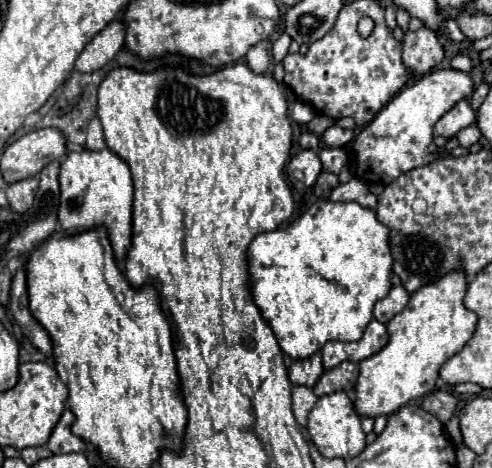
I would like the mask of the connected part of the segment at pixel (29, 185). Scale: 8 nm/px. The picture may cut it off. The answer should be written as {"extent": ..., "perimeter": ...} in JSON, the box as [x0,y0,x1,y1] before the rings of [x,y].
{"extent":[6,177,38,213],"perimeter":[[[30,177],[28,181],[18,181],[18,183],[8,185],[6,197],[10,201],[12,211],[16,211],[16,213],[28,211],[32,207],[36,191],[38,191],[38,179],[34,179],[34,177]]]}

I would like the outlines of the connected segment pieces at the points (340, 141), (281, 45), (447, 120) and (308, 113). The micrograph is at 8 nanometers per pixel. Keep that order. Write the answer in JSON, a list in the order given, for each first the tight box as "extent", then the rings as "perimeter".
[{"extent":[322,125,354,147],"perimeter":[[[332,125],[332,127],[326,129],[324,135],[322,135],[322,141],[324,141],[324,145],[328,145],[328,147],[346,147],[346,145],[352,143],[352,139],[354,139],[354,131],[342,129],[342,127],[338,127],[338,125]]]},{"extent":[272,35,290,63],"perimeter":[[[280,35],[272,47],[272,55],[274,55],[274,63],[282,63],[282,59],[288,53],[288,45],[290,45],[290,37],[288,35]]]},{"extent":[434,101,476,139],"perimeter":[[[460,101],[438,119],[438,123],[434,125],[434,135],[442,135],[448,139],[472,123],[476,123],[476,113],[468,105],[468,101]]]},{"extent":[292,101,316,125],"perimeter":[[[296,101],[294,107],[292,107],[292,117],[294,117],[296,123],[302,123],[302,125],[304,125],[304,123],[308,123],[314,115],[316,115],[316,113],[312,111],[312,107],[308,107],[308,103]]]}]

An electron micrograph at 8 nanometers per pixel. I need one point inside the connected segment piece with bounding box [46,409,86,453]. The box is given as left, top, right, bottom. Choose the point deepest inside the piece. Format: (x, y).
(61, 441)

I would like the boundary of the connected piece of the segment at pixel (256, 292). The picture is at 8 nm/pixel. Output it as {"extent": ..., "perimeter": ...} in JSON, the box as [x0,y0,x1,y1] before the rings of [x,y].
{"extent":[246,199,392,359],"perimeter":[[[320,199],[316,201],[302,217],[298,217],[296,221],[270,231],[270,233],[260,233],[248,247],[246,251],[246,261],[248,261],[248,289],[252,295],[254,305],[260,309],[264,321],[272,327],[280,349],[292,359],[308,359],[312,357],[316,351],[322,349],[324,343],[328,341],[356,341],[360,339],[360,335],[364,333],[364,327],[372,321],[372,309],[374,303],[384,299],[390,291],[390,273],[392,273],[392,255],[390,255],[390,247],[388,247],[388,229],[376,219],[376,213],[372,209],[364,209],[358,203],[350,201],[350,203],[332,203],[328,199]]]}

